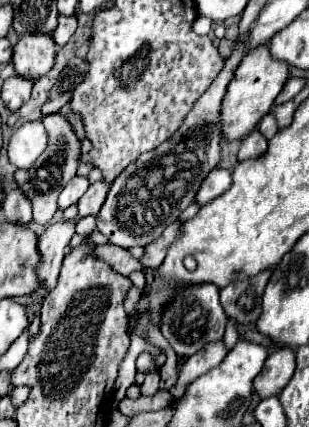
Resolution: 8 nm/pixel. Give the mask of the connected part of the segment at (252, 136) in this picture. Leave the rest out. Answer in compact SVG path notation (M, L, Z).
M255 129L253 133L249 133L243 141L241 141L241 149L239 149L239 161L243 159L253 159L259 157L267 151L267 139Z

